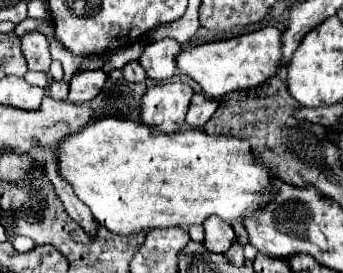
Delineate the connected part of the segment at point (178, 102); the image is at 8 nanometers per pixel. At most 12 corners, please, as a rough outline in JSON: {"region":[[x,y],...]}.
{"region":[[186,83],[150,87],[142,121],[156,133],[184,125],[194,91]]}

